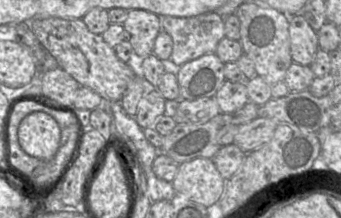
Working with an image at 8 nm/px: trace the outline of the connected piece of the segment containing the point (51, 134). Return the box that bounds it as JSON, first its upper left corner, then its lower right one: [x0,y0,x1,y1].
[18,112,61,159]

